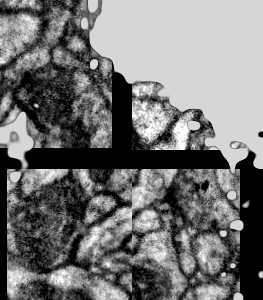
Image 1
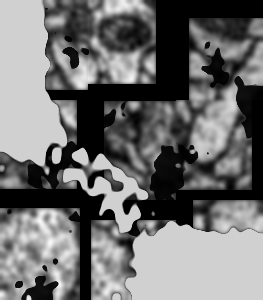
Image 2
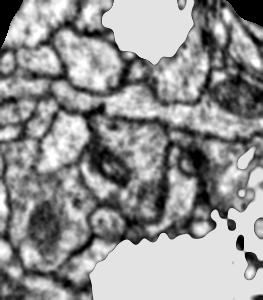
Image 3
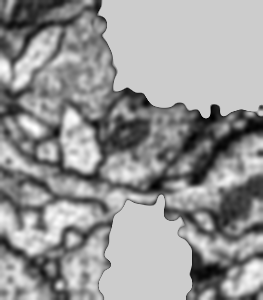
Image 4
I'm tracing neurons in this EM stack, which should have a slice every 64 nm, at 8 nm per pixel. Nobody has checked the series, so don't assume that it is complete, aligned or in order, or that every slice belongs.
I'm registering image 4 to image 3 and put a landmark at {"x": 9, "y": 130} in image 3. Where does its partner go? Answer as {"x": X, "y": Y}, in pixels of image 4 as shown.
{"x": 20, "y": 120}

